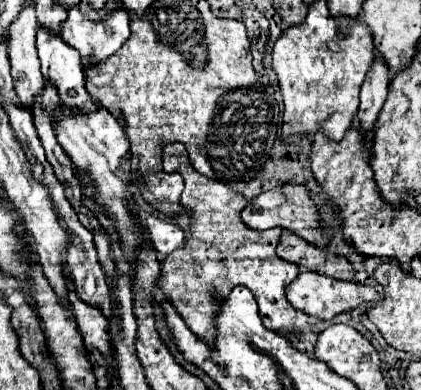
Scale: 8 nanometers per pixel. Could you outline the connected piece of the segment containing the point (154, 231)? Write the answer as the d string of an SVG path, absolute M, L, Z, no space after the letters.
M150 215L146 219L146 229L150 233L152 239L152 247L158 251L160 257L166 257L168 253L172 253L174 249L184 245L184 231L168 221L162 221L154 215Z

